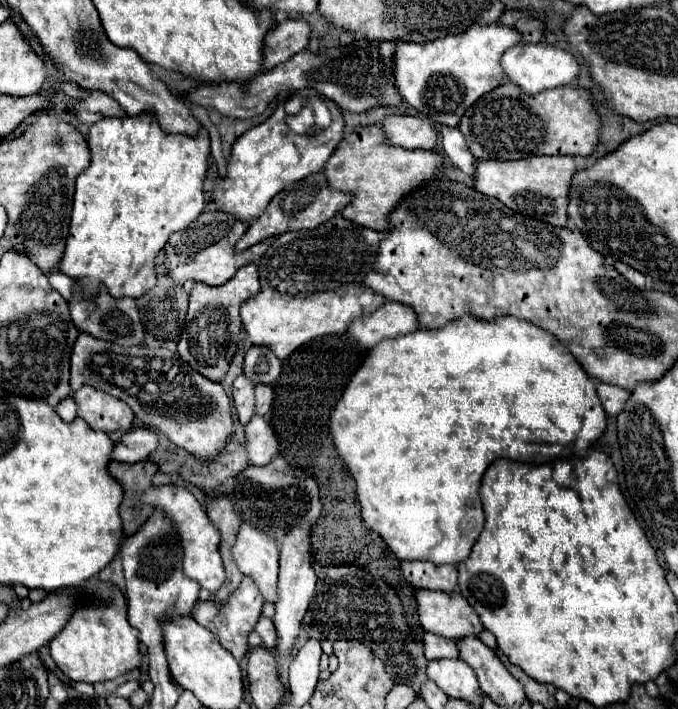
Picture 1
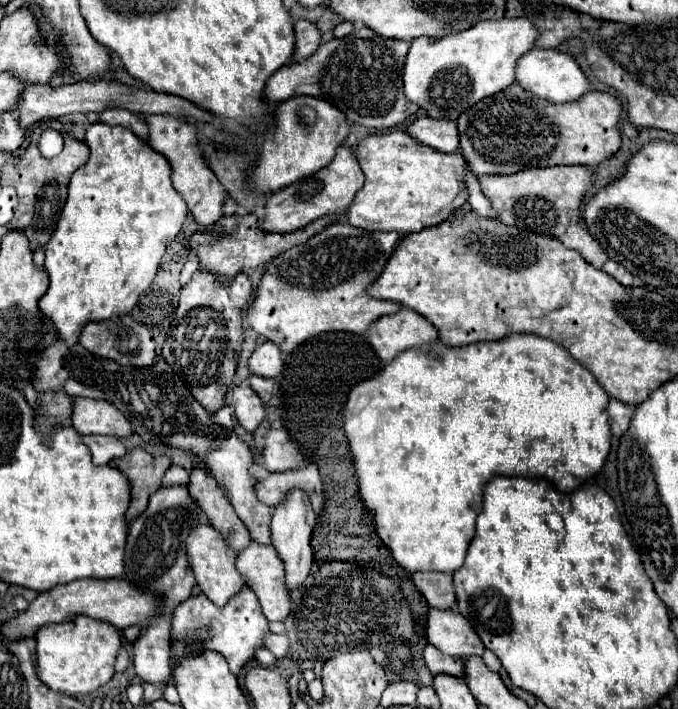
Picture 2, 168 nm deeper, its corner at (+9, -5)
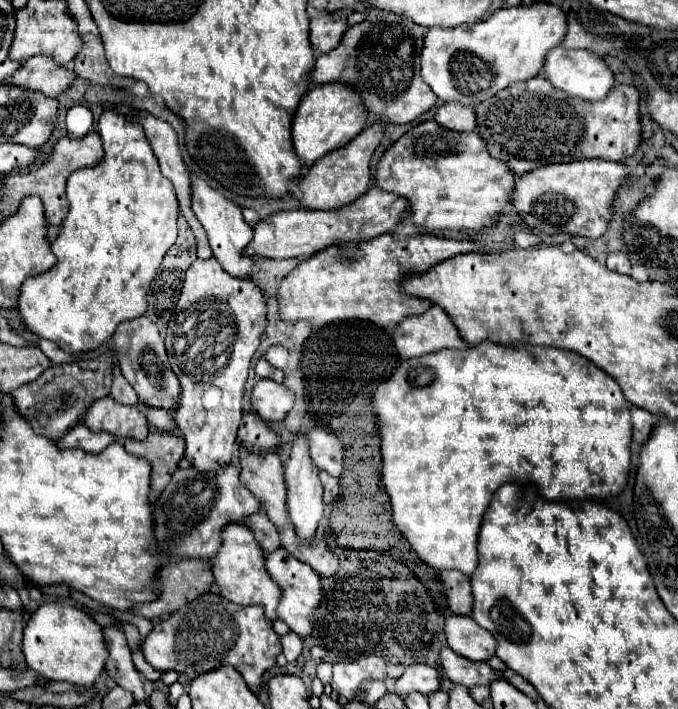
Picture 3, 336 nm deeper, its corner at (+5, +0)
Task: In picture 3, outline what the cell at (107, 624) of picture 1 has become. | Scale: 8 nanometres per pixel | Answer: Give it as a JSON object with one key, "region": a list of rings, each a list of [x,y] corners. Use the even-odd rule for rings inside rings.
{"region":[[[46,602],[30,614],[22,634],[22,654],[28,668],[46,680],[64,680],[80,688],[94,686],[96,678],[104,672],[108,656],[102,626],[98,626],[84,610],[58,602]]]}

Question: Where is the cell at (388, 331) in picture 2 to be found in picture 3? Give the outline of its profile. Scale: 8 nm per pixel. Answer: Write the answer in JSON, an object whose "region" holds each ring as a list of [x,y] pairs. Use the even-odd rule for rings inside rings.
{"region":[[[432,306],[420,316],[410,316],[402,320],[392,336],[396,350],[404,360],[418,358],[422,354],[432,354],[444,348],[468,348],[452,320],[440,306]]]}

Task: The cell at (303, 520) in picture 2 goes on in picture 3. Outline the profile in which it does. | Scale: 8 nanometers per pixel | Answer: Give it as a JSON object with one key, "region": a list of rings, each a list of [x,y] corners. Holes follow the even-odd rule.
{"region":[[[298,432],[294,436],[292,442],[292,452],[290,452],[290,460],[286,462],[286,486],[288,486],[288,514],[296,526],[296,534],[302,540],[308,540],[316,534],[316,526],[322,520],[322,510],[324,510],[324,502],[322,502],[322,484],[318,480],[318,472],[320,468],[310,460],[310,444],[306,444],[306,434]]]}

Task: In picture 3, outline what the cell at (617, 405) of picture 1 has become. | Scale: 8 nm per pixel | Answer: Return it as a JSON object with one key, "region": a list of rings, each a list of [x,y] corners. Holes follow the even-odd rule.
{"region":[[[632,408],[632,422],[634,422],[634,442],[646,444],[646,440],[650,438],[650,432],[654,430],[654,424],[658,422],[658,416],[642,408]]]}

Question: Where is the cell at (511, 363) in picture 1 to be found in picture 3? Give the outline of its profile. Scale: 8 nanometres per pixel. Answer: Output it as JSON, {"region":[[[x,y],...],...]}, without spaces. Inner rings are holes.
{"region":[[[482,342],[468,350],[442,350],[436,354],[426,354],[420,358],[404,360],[390,380],[378,384],[374,398],[372,398],[372,408],[380,424],[382,482],[392,500],[392,522],[400,528],[400,532],[416,550],[420,560],[424,560],[428,566],[436,570],[460,570],[470,576],[478,568],[476,544],[478,544],[478,532],[482,526],[482,516],[490,506],[492,494],[506,482],[518,482],[522,486],[534,484],[538,494],[544,496],[546,500],[576,500],[576,498],[604,500],[610,496],[618,496],[628,482],[630,444],[632,444],[632,424],[630,424],[632,404],[624,398],[614,378],[610,378],[604,370],[594,366],[584,356],[574,354],[570,350],[558,350],[558,348],[550,350],[542,346],[506,348],[500,344]]]}

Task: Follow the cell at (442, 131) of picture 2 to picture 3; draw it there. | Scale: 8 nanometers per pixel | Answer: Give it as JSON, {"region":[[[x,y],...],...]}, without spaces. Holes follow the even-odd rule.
{"region":[[[448,102],[448,104],[442,104],[438,110],[436,110],[436,116],[434,120],[448,128],[448,130],[456,130],[456,132],[472,132],[476,130],[476,116],[474,116],[474,108],[472,106],[460,106],[460,104],[454,104],[454,102]]]}

